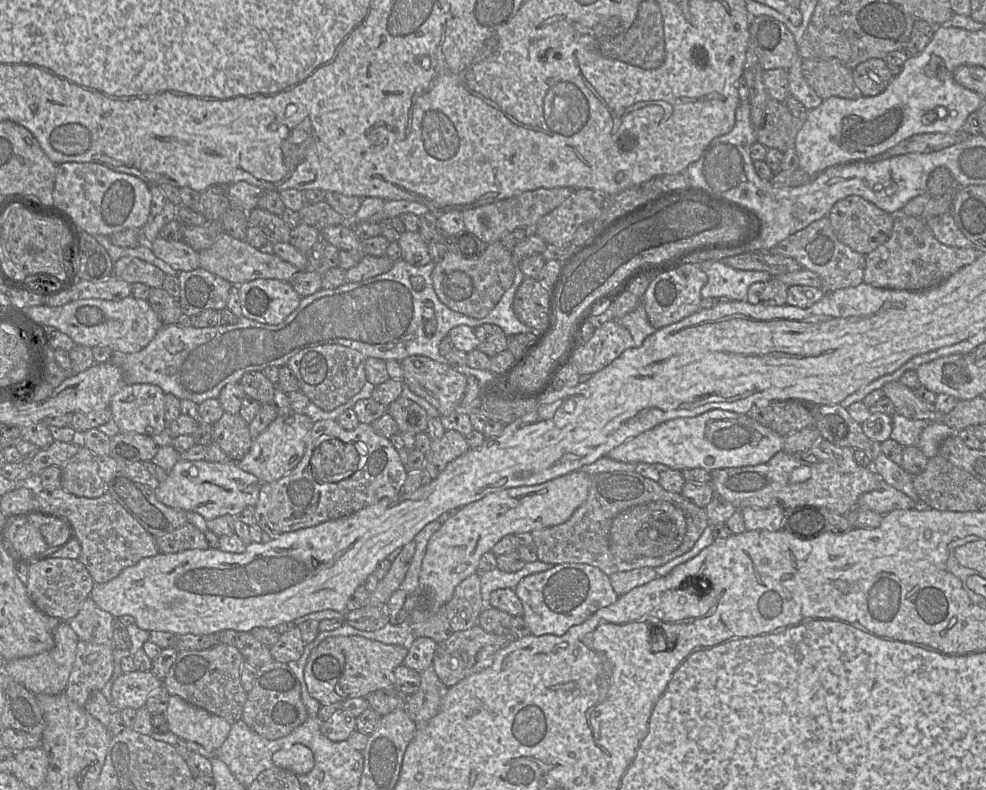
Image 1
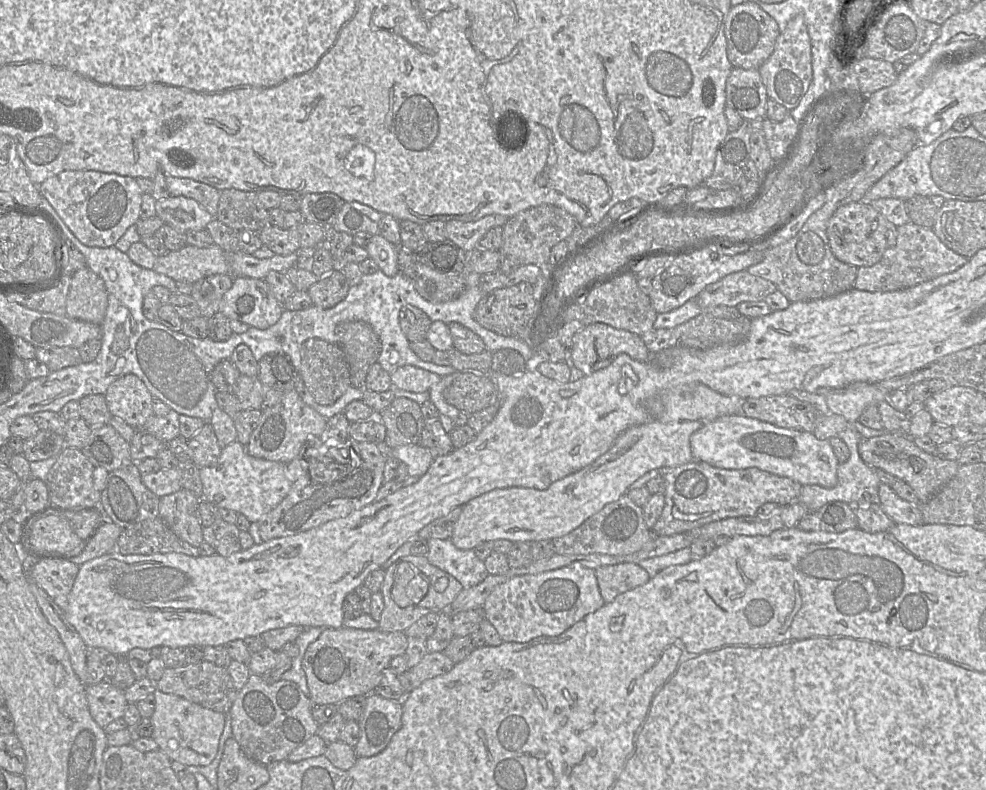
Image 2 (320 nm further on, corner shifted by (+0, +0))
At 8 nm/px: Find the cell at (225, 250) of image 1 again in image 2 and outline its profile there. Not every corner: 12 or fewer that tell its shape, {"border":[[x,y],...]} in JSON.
{"border":[[216,244],[186,245],[157,257],[153,270],[194,283],[230,274],[228,254]]}

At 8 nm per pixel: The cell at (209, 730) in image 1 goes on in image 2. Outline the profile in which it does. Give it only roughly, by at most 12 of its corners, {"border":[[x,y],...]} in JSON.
{"border":[[156,689],[151,738],[171,761],[207,766],[225,714]]}

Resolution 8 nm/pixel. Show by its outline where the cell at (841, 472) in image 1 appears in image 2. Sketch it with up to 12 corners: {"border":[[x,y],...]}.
{"border":[[701,461],[665,469],[665,505],[652,528],[672,536],[803,487],[758,468]]}

